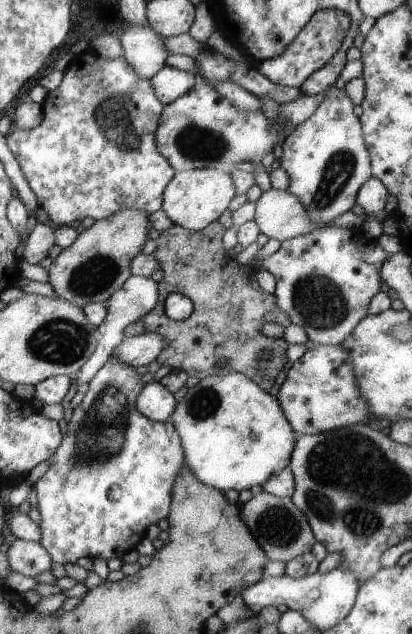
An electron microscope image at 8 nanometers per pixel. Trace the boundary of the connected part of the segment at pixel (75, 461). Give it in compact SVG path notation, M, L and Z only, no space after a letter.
M108 360L95 372L93 378L88 383L87 392L83 396L83 400L79 402L75 408L72 409L71 417L66 422L64 434L61 433L61 441L57 444L53 454L47 458L48 468L44 474L37 479L33 484L35 496L37 496L37 510L40 516L40 522L37 524L39 528L39 544L45 548L49 554L51 561L55 564L64 566L66 563L75 563L79 558L86 557L94 560L93 558L100 558L100 560L111 560L111 558L121 559L123 554L133 550L137 544L145 537L146 529L149 525L156 524L159 520L169 516L171 510L171 500L173 500L173 482L177 476L181 476L181 468L183 468L183 454L179 444L177 432L173 426L168 422L151 421L137 412L135 408L135 398L139 394L139 390L143 388L144 384L141 382L139 375L135 373L134 368L123 366L117 360Z

